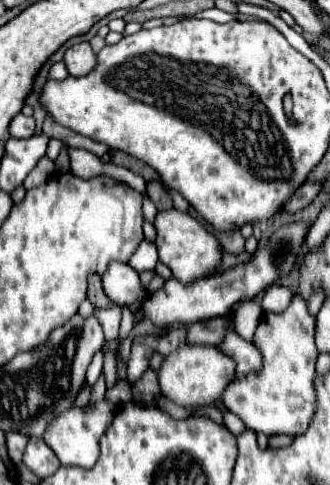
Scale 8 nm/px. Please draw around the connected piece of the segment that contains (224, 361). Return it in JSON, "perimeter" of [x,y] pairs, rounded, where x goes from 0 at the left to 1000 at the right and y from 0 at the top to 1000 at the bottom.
{"perimeter":[[[548,711],[530,728],[518,728],[482,769],[482,798],[488,810],[548,839],[591,839],[591,835],[645,835],[682,794],[712,777],[712,748],[700,736],[676,732],[658,715],[615,715],[615,711]]]}

